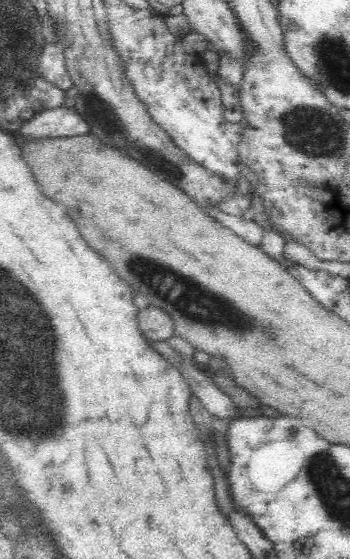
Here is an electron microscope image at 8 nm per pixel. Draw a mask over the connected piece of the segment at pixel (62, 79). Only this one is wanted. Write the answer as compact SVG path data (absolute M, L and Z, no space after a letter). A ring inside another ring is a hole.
M45 42L42 45L38 72L44 80L62 91L68 92L74 86L65 68L64 51L58 44Z

